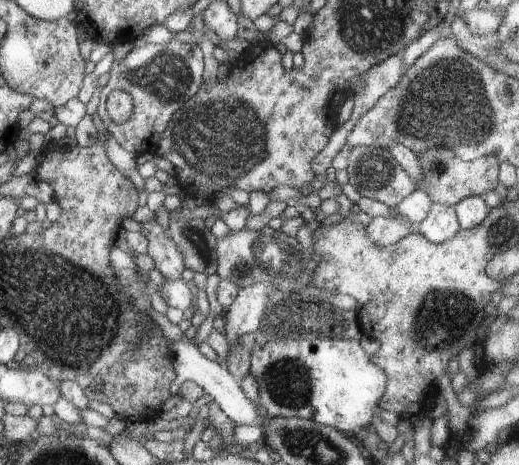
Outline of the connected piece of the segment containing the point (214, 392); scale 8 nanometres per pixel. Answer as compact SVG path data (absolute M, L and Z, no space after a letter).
M186 336L174 344L171 344L169 341L169 344L174 355L173 365L177 372L173 384L170 384L169 387L172 396L178 395L179 388L181 388L186 381L192 381L198 386L201 386L203 391L213 398L213 401L221 408L221 411L223 411L235 425L261 427L266 424L264 412L245 395L245 392L240 388L239 380L233 377L223 364L208 360Z

